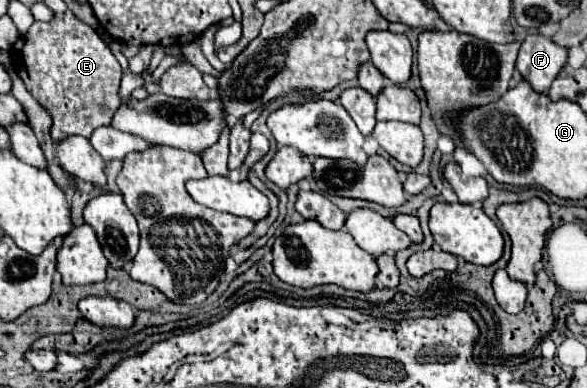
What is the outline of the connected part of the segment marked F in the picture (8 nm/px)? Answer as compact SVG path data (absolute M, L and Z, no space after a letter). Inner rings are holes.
M532 33L522 41L516 67L522 77L540 93L544 93L554 77L562 71L568 59L568 49L554 43L552 37Z

